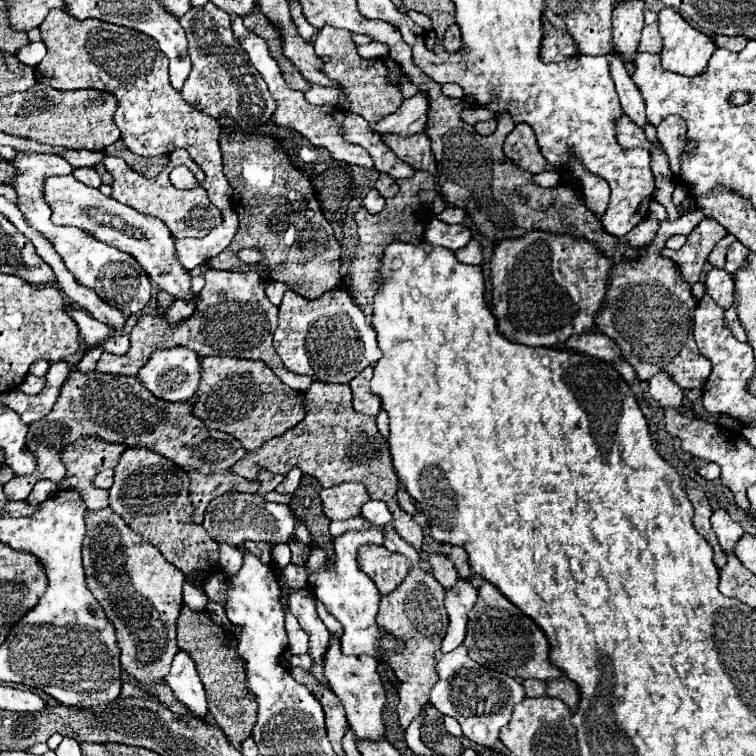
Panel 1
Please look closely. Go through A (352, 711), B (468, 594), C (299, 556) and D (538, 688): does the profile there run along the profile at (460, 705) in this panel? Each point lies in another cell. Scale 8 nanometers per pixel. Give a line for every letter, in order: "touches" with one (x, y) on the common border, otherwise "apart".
A: apart
B: touches (453, 649)
C: apart
D: touches (523, 689)

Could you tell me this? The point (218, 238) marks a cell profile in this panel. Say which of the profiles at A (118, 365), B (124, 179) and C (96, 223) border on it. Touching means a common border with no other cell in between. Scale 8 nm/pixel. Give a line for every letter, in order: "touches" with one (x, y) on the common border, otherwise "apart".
A: touches (197, 265)
B: touches (205, 235)
C: touches (177, 258)

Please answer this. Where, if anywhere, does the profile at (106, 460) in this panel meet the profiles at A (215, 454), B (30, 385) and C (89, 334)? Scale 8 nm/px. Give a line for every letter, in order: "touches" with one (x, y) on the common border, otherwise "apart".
A: touches (78, 439)
B: apart
C: apart

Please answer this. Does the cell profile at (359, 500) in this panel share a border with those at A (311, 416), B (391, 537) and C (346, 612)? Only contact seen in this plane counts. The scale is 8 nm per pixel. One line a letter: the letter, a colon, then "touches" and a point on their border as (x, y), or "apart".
A: touches (351, 480)
B: apart
C: touches (362, 507)

